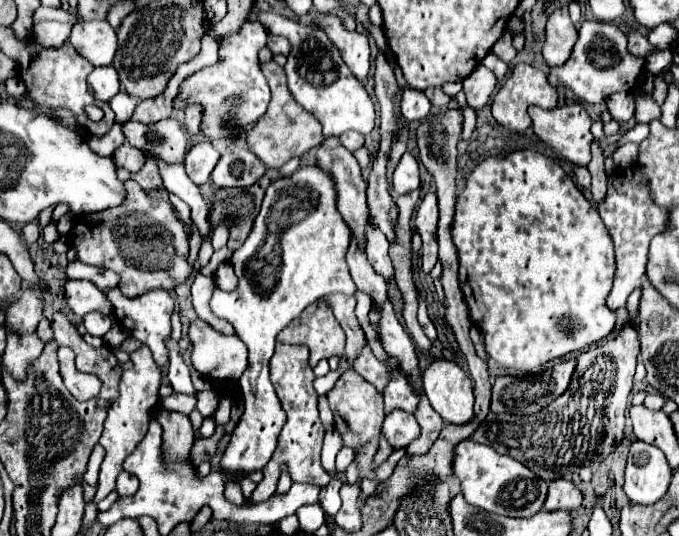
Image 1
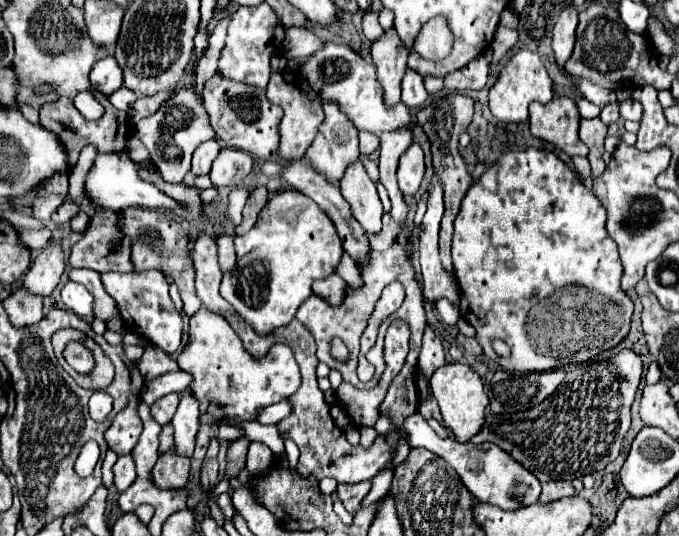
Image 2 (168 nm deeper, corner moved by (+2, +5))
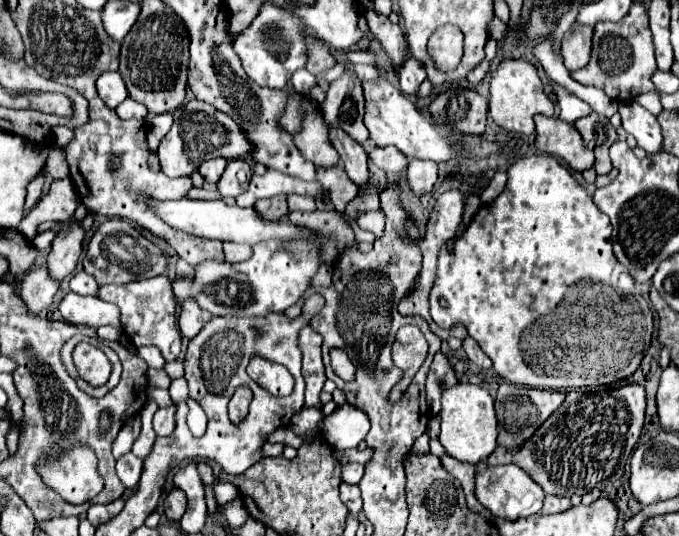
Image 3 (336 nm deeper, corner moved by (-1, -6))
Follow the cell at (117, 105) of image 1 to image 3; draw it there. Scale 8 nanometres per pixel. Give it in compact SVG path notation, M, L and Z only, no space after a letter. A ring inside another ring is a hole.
M128 97L116 107L116 113L118 113L120 119L144 119L148 109L142 103L136 103L134 99Z

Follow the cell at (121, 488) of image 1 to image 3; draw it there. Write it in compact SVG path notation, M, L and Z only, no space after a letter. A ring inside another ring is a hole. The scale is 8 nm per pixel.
M126 453L124 457L120 457L116 461L116 473L122 481L122 485L126 489L134 489L140 481L140 473L142 473L142 461L136 459L136 455L132 453Z

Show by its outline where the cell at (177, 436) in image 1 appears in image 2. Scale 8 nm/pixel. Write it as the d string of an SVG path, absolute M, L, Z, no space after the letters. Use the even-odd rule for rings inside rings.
M175 450L161 454L153 468L153 482L157 488L183 488L189 480L189 460L175 454Z

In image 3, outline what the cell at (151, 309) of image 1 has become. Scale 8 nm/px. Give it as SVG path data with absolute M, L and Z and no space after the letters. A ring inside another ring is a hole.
M164 273L156 275L152 279L126 283L126 285L102 285L98 291L98 297L120 307L122 327L132 345L136 345L136 347L154 345L160 349L160 353L166 361L178 359L178 355L182 351L182 333L176 327L176 317L174 317L172 281Z

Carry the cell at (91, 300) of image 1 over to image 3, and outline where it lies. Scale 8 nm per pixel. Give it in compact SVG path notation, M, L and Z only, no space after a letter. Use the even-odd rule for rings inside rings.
M68 293L60 303L60 313L64 321L74 325L88 325L92 329L110 325L110 327L122 327L120 325L120 309L112 303L106 303L98 297L84 297L78 293Z

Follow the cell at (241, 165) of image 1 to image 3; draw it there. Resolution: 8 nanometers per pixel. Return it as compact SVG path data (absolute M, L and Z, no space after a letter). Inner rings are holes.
M232 159L228 161L220 181L218 181L218 191L222 197L238 197L244 193L252 177L252 169L244 159Z

